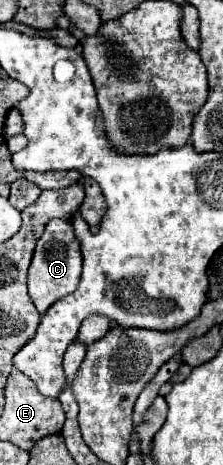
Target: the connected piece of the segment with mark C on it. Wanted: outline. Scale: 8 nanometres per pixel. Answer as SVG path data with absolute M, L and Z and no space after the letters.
M51 219L37 241L35 255L29 267L29 295L39 313L45 313L57 299L73 293L81 277L81 249L69 219Z

